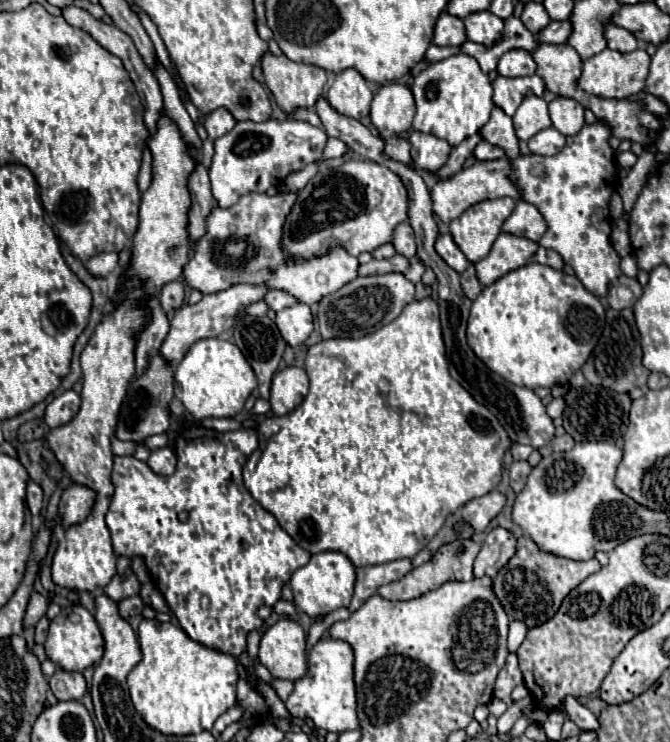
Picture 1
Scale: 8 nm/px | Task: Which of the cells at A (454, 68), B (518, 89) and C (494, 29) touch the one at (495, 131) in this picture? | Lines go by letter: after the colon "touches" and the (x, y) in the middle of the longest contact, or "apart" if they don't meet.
A: touches (488, 119)
B: touches (503, 111)
C: apart

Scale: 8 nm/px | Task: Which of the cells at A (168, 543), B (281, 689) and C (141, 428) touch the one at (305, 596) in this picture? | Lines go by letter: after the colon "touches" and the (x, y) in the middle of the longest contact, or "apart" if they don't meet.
A: touches (299, 567)
B: apart
C: apart

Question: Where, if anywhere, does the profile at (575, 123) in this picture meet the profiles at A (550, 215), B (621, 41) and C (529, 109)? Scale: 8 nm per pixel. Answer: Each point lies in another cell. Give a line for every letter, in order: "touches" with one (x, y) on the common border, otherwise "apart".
A: touches (576, 132)
B: apart
C: touches (549, 115)

